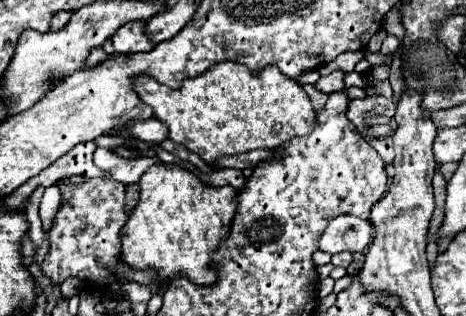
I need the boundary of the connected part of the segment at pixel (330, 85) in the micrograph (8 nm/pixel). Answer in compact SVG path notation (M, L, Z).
M336 69L336 71L332 71L330 75L320 77L318 83L316 83L316 87L318 87L320 91L328 93L328 95L330 95L330 93L336 93L336 91L342 91L342 89L344 89L344 71Z

